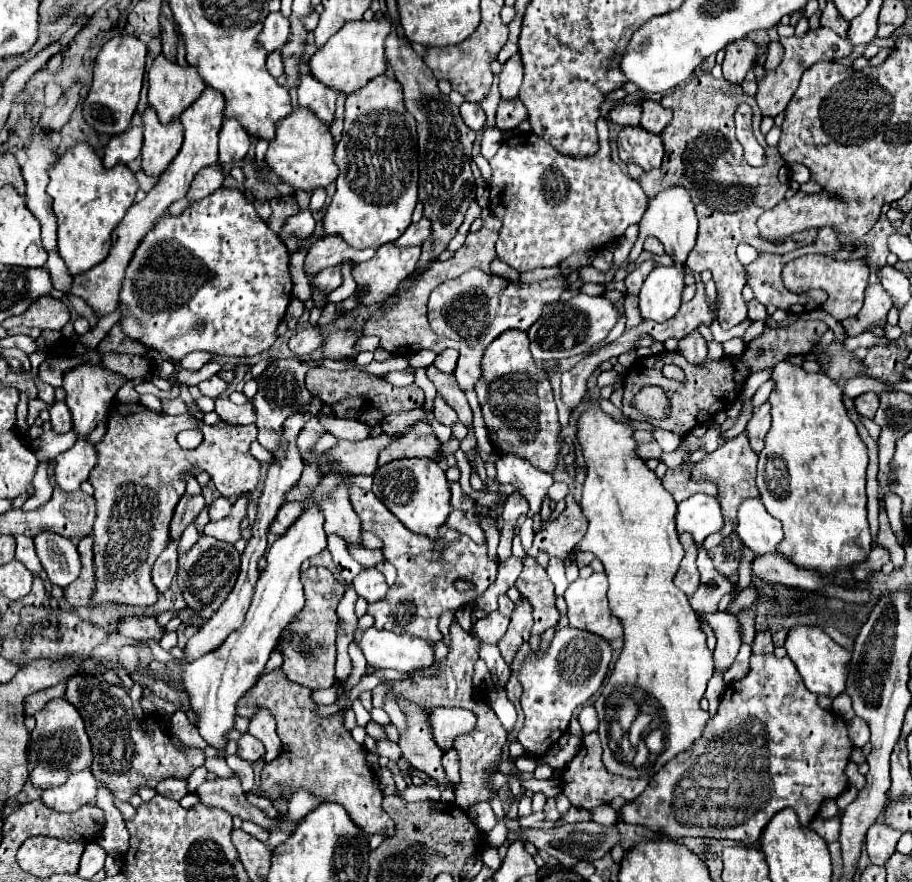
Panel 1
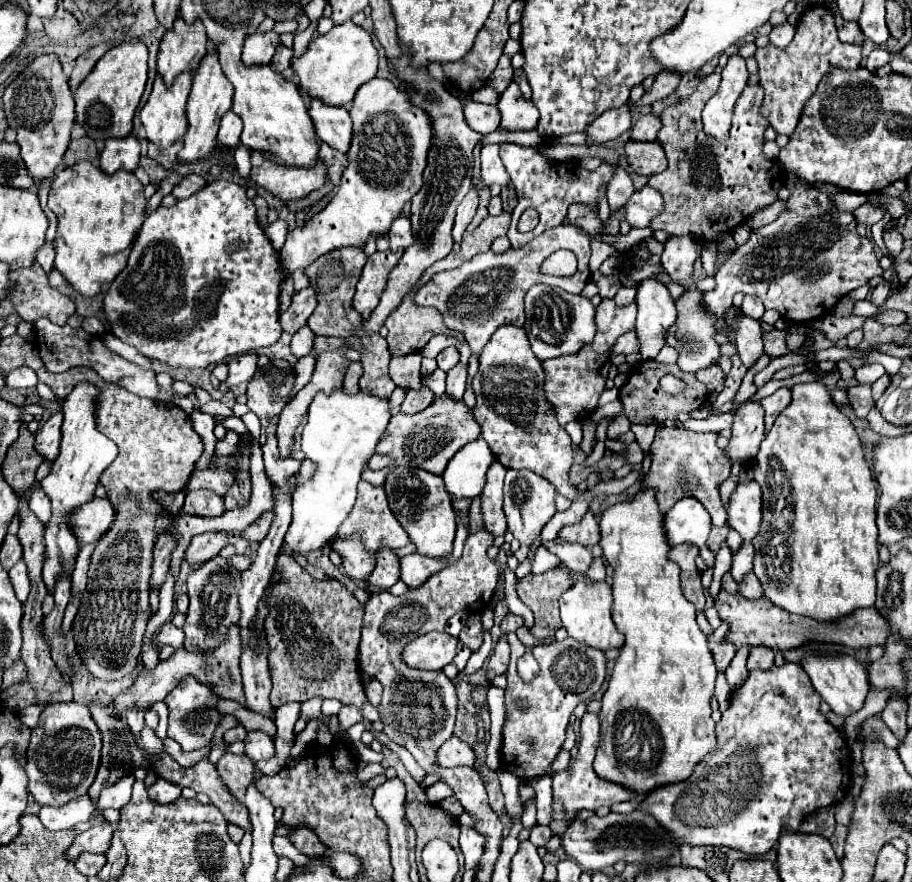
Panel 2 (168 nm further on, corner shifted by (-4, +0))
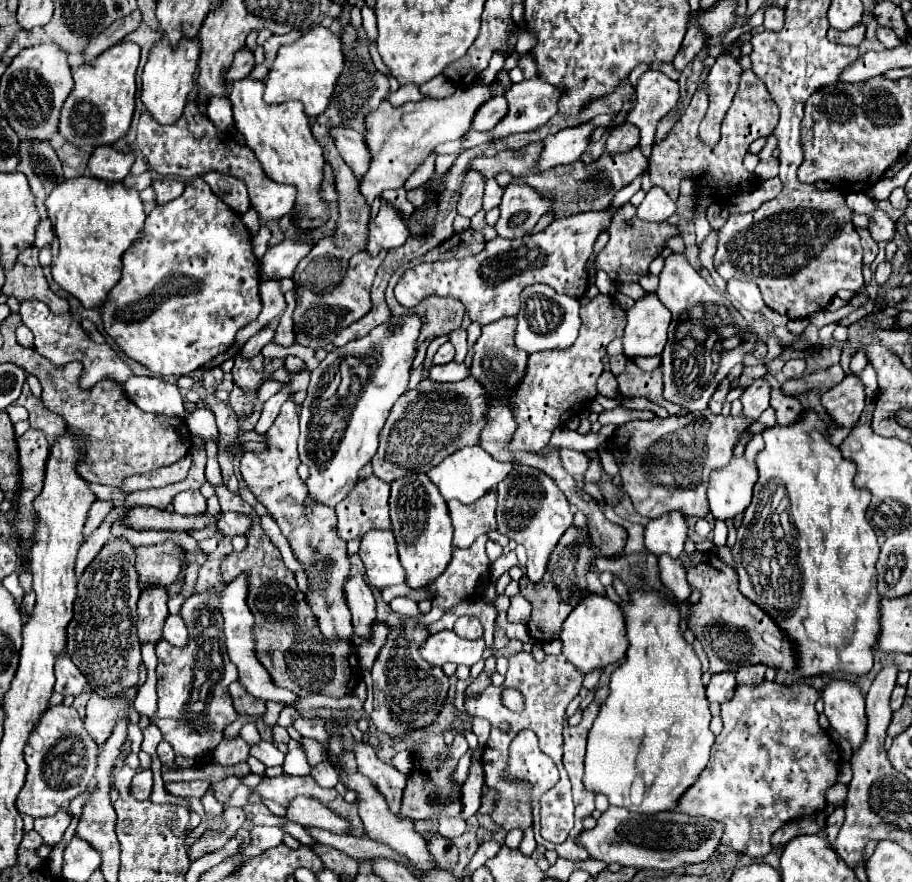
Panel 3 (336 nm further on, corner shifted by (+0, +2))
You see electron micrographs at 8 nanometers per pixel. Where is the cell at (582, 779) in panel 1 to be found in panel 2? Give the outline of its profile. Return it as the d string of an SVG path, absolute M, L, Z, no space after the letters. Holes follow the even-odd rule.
M585 712L581 718L581 740L579 740L579 750L577 756L571 758L569 766L563 770L563 774L553 776L553 814L549 827L553 834L557 834L560 839L569 826L569 822L575 820L577 812L581 810L595 810L601 806L611 806L615 802L625 802L625 800L635 800L635 794L629 794L627 788L601 780L593 772L593 758L597 750L597 740L599 740L599 718L597 714Z

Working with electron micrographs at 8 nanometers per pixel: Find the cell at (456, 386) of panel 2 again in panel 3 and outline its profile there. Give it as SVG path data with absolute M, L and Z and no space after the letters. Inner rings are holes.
M459 328L457 332L453 332L453 336L449 336L449 340L455 346L455 362L463 362L467 354L467 332Z

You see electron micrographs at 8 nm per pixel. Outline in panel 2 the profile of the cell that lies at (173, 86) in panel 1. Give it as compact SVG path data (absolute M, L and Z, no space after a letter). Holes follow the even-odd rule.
M177 14L173 26L163 34L157 56L157 70L163 80L171 84L173 78L183 70L195 72L205 54L207 34L203 30L203 24L199 20L185 24L181 14Z

